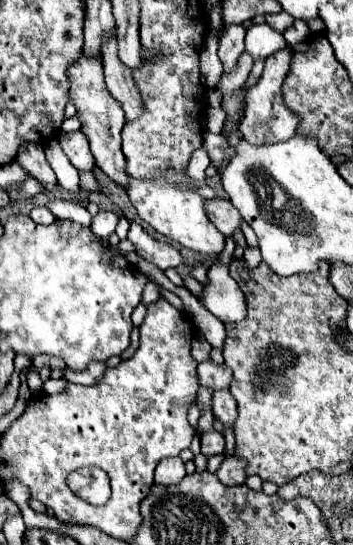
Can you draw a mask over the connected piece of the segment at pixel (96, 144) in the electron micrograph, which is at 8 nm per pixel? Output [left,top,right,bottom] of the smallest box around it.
[69,56,131,190]

